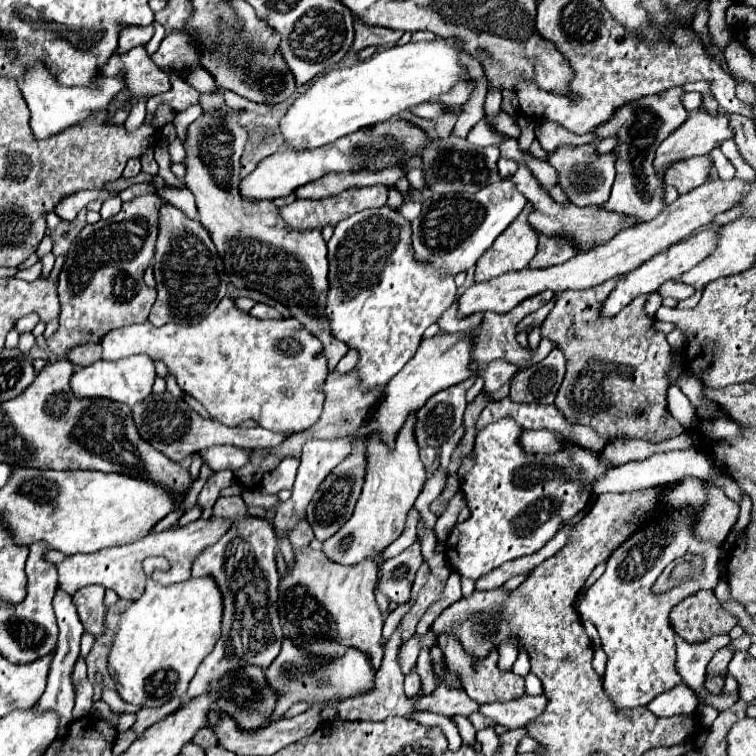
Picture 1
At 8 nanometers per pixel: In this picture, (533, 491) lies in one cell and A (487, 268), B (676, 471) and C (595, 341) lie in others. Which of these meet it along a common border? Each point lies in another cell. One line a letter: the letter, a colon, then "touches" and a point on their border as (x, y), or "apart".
A: apart
B: touches (594, 479)
C: touches (562, 414)

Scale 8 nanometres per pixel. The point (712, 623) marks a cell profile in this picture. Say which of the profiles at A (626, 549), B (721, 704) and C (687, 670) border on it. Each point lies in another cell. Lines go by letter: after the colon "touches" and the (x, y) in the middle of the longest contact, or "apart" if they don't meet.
A: touches (679, 602)
B: apart
C: touches (699, 642)

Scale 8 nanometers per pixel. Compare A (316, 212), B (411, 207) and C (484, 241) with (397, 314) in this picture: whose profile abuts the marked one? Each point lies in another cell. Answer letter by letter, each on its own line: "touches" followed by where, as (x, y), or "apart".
A: touches (357, 212)
B: touches (402, 215)
C: touches (422, 263)

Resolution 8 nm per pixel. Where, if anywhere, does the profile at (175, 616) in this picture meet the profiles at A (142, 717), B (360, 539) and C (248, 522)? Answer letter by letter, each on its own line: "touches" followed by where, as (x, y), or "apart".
A: touches (164, 703)
B: apart
C: touches (220, 626)

